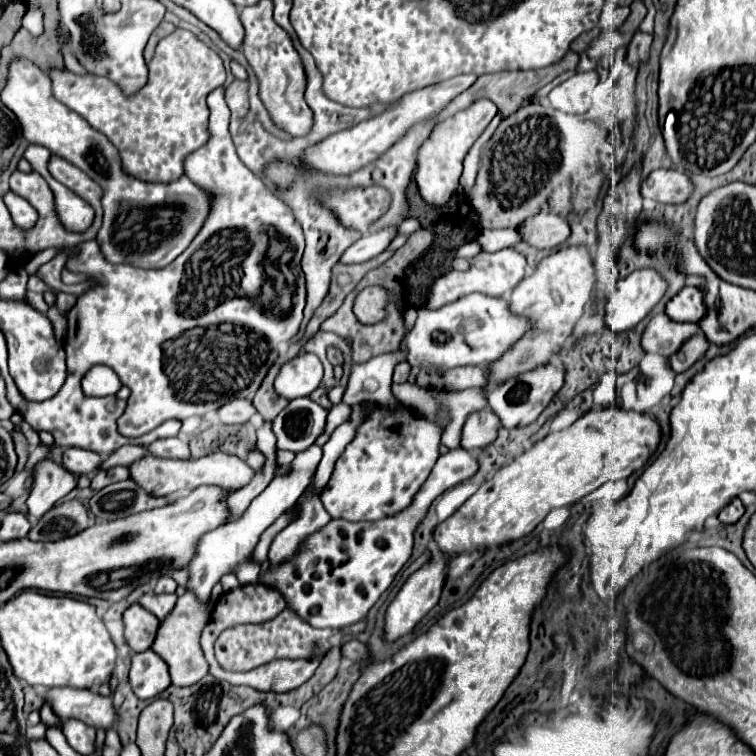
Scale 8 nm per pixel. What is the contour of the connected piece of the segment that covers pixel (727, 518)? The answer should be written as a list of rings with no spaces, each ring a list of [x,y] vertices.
[[[736,497],[736,499],[732,499],[730,505],[726,505],[726,507],[718,513],[718,519],[720,519],[724,525],[734,525],[742,515],[744,515],[744,505],[742,505],[742,501]]]

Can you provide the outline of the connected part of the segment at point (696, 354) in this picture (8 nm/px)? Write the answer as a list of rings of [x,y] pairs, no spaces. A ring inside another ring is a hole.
[[[702,333],[690,337],[682,347],[680,351],[676,351],[672,357],[670,357],[670,367],[676,371],[676,373],[684,373],[686,369],[690,369],[698,359],[702,359],[708,351],[710,343],[706,341],[706,337]]]

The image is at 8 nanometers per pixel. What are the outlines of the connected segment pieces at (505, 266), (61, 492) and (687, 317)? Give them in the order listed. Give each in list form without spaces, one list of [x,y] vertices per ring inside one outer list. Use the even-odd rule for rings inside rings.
[[[508,247],[508,249],[500,249],[494,253],[480,253],[472,259],[472,265],[468,271],[448,271],[442,277],[438,277],[426,295],[426,309],[438,309],[442,305],[448,305],[460,297],[466,297],[470,293],[484,293],[490,297],[508,297],[512,293],[512,289],[524,279],[526,273],[526,257],[522,253],[518,253],[516,249]]]
[[[40,459],[32,469],[32,487],[28,495],[30,523],[36,523],[74,487],[76,487],[74,473],[68,473],[68,469],[64,469],[60,463],[52,459]]]
[[[684,287],[672,301],[668,301],[666,313],[674,321],[698,323],[700,317],[704,317],[704,293],[700,293],[700,287]]]

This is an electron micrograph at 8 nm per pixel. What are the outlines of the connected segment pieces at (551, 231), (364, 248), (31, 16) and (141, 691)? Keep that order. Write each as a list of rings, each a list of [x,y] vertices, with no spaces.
[[[542,215],[530,219],[526,225],[524,239],[536,249],[556,249],[558,245],[566,243],[570,235],[570,227],[564,217],[556,215]]]
[[[386,227],[376,233],[362,235],[354,245],[350,245],[344,251],[344,257],[340,257],[340,263],[352,265],[352,263],[370,261],[372,257],[380,255],[388,247],[388,243],[394,239],[394,235],[396,235],[396,227]]]
[[[28,9],[22,27],[26,27],[35,37],[40,36],[44,31],[42,12],[39,9]]]
[[[150,649],[144,653],[136,653],[132,657],[130,685],[134,695],[142,701],[152,701],[160,697],[164,689],[172,685],[168,665]]]

